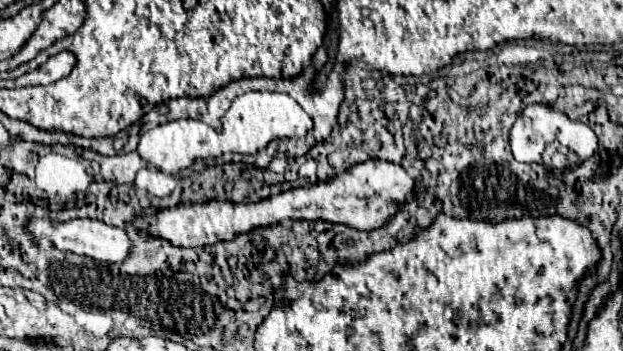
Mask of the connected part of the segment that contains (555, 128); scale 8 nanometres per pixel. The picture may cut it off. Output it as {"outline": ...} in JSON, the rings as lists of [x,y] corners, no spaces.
{"outline":[[[529,105],[525,107],[509,132],[509,144],[512,154],[517,161],[523,163],[541,163],[541,155],[545,147],[553,141],[559,141],[561,147],[573,151],[581,161],[591,157],[597,149],[597,137],[593,129],[581,121],[571,121],[565,113],[553,109],[551,105]]]}

